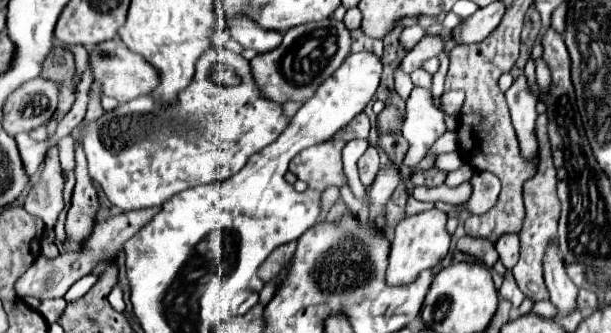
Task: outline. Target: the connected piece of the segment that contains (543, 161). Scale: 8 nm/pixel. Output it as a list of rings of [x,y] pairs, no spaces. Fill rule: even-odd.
[[[547,115],[537,117],[537,139],[539,139],[539,169],[537,173],[523,185],[523,201],[525,201],[525,223],[519,231],[521,239],[521,255],[517,265],[513,267],[513,275],[517,279],[519,289],[531,297],[533,301],[549,299],[549,291],[543,279],[543,257],[549,243],[557,241],[557,221],[561,215],[561,203],[557,199],[557,173],[551,159],[551,143],[547,137]]]

